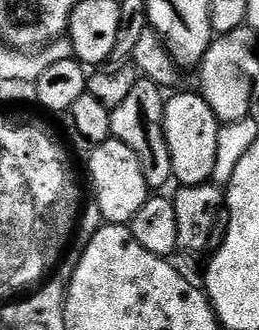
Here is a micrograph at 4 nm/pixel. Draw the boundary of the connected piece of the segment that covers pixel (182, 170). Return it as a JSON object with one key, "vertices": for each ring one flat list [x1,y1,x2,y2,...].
{"vertices":[[196,91,170,95,165,101,165,137,171,154,173,180,178,185,194,188,212,181,216,151,222,125,215,118,211,106]]}

